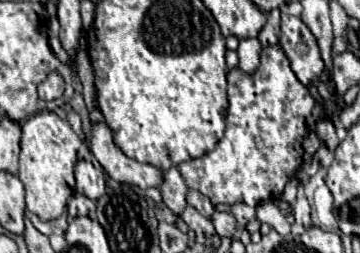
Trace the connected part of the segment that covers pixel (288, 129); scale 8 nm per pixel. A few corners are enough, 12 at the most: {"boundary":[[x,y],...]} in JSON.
{"boundary":[[279,45],[227,73],[227,129],[179,167],[213,205],[279,199],[315,107]]}

